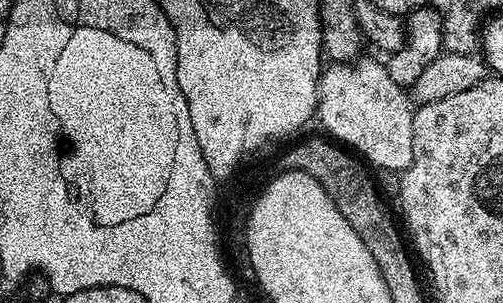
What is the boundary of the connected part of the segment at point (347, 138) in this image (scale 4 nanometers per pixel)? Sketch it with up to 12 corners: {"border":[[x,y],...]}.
{"border":[[380,61],[320,72],[317,120],[368,165],[413,162],[412,97]]}

